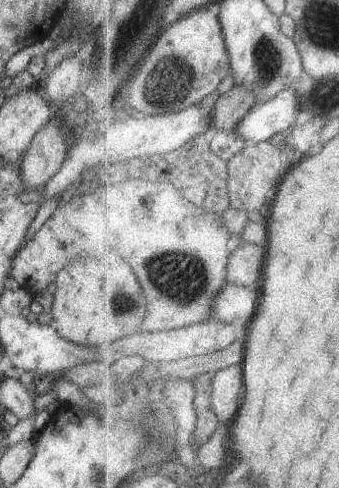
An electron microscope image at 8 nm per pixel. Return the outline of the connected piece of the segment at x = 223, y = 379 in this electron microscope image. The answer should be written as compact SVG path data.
M242 363L219 370L213 382L213 403L221 423L232 424L248 397Z

